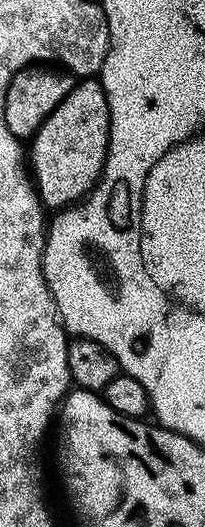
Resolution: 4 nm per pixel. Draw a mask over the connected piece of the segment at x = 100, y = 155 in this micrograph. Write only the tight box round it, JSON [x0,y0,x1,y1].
[27,77,109,212]

